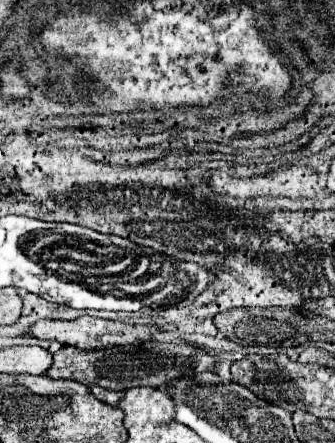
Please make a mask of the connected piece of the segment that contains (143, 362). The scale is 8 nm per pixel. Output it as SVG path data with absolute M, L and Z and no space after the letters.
M151 343L151 345L127 345L127 347L109 347L109 349L77 349L71 345L61 347L53 353L53 363L45 371L51 379L73 379L85 385L99 385L105 389L121 391L129 387L159 387L167 385L171 377L183 377L185 373L197 371L215 371L215 357L191 347L191 345L169 345L169 343Z

